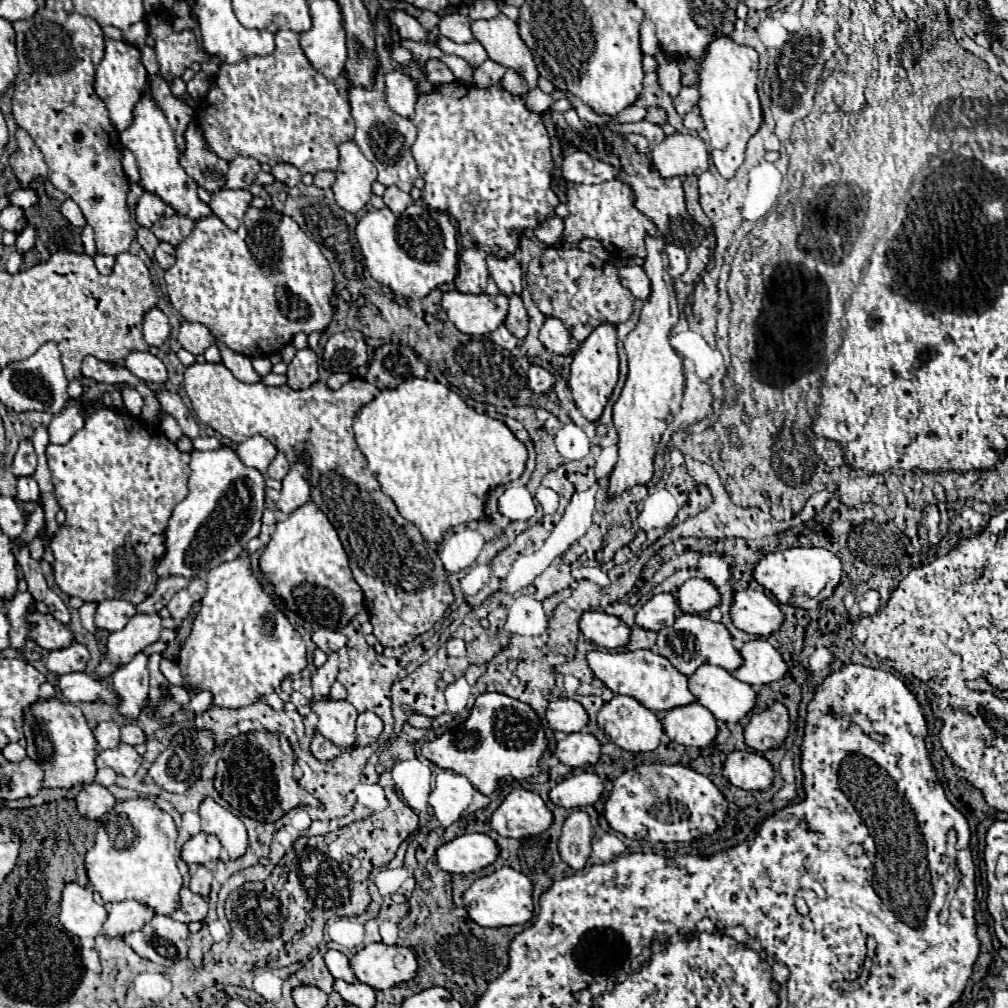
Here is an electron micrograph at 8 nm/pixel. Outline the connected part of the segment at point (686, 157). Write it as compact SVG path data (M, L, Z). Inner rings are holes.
M669 135L663 143L655 145L649 155L653 169L663 177L701 175L709 167L707 145L693 135Z

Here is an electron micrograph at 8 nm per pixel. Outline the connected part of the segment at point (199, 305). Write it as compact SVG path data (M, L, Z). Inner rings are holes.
M251 207L237 231L231 231L215 215L199 219L191 235L179 243L175 265L165 271L165 283L173 307L185 321L203 323L231 351L247 357L269 357L279 353L299 331L307 335L325 331L335 315L329 303L335 281L319 245L307 237L291 217L269 209ZM287 309L293 309L293 321L285 315Z

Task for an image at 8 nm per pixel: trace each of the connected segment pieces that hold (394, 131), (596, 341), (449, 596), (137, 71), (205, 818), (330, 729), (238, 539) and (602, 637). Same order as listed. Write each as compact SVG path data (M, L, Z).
M381 71L377 73L375 85L371 89L351 87L349 89L349 105L351 105L357 133L363 135L363 143L359 143L361 141L359 135L357 135L355 143L363 149L363 155L377 167L377 171L379 171L377 181L383 183L385 187L397 185L401 191L409 193L413 189L413 181L419 175L417 167L415 167L415 159L411 155L411 145L415 143L417 129L411 123L411 119L399 117L387 107L385 95L383 95L383 73Z
M603 323L597 327L587 341L581 343L577 353L573 355L571 363L571 377L569 377L569 389L573 395L575 405L579 411L589 419L597 421L603 413L603 407L607 405L613 387L617 383L617 373L619 373L619 355L617 355L617 331L611 323Z
M193 363L185 369L185 391L193 403L193 411L199 421L213 427L219 435L227 437L233 443L243 443L253 435L263 435L269 439L279 451L285 453L289 463L305 461L311 473L311 501L327 513L331 525L335 527L339 539L345 541L349 553L349 567L353 571L353 579L359 583L365 595L365 607L371 615L373 635L385 647L401 647L413 641L417 635L429 631L453 603L453 591L447 581L447 571L435 551L429 545L419 529L405 521L393 499L389 499L377 479L369 473L363 453L359 451L353 435L353 419L355 413L369 401L375 399L377 387L369 385L361 377L353 377L349 383L341 385L337 391L329 389L321 381L315 381L307 389L291 389L287 385L269 387L263 383L241 383L231 375L231 371L223 363Z
M107 39L105 57L95 75L95 91L107 105L109 119L119 133L125 131L125 127L129 127L129 123L133 123L133 107L137 105L137 99L141 99L145 89L147 89L147 71L141 63L139 49L127 41Z
M207 797L199 807L201 831L215 835L223 849L229 853L229 859L239 859L247 849L247 831L237 815L217 805L211 797Z
M311 701L311 709L317 713L317 729L337 747L355 745L355 721L357 709L347 701Z
M221 445L213 451L191 451L191 475L189 475L189 495L175 507L165 531L167 555L157 563L157 575L183 575L183 577L205 577L213 567L223 561L235 559L249 539L259 535L261 513L265 509L265 479L263 475L247 467L237 451L229 445Z
M603 611L585 613L579 621L579 629L589 641L607 649L619 649L631 641L629 627L619 617L607 615Z

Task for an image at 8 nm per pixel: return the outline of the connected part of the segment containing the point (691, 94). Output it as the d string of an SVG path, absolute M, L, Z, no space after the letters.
M691 85L691 87L683 87L681 93L673 99L673 103L675 103L677 113L679 115L685 115L685 113L689 113L699 103L699 99L701 99L701 95L699 95L697 87Z

